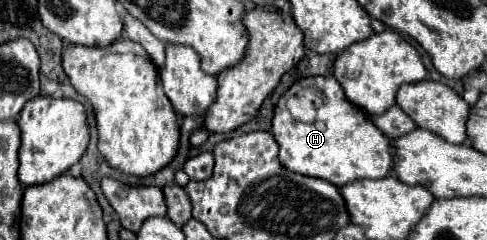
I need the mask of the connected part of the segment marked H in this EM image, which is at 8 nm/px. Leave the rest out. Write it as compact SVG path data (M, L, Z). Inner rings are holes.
M309 76L297 80L277 102L271 132L279 144L279 160L287 170L293 170L303 176L313 176L331 182L333 186L349 184L351 180L361 178L385 178L393 170L393 154L391 154L391 138L383 136L379 128L369 120L369 116L351 104L341 84L333 76ZM293 98L293 112L287 108L287 102Z

